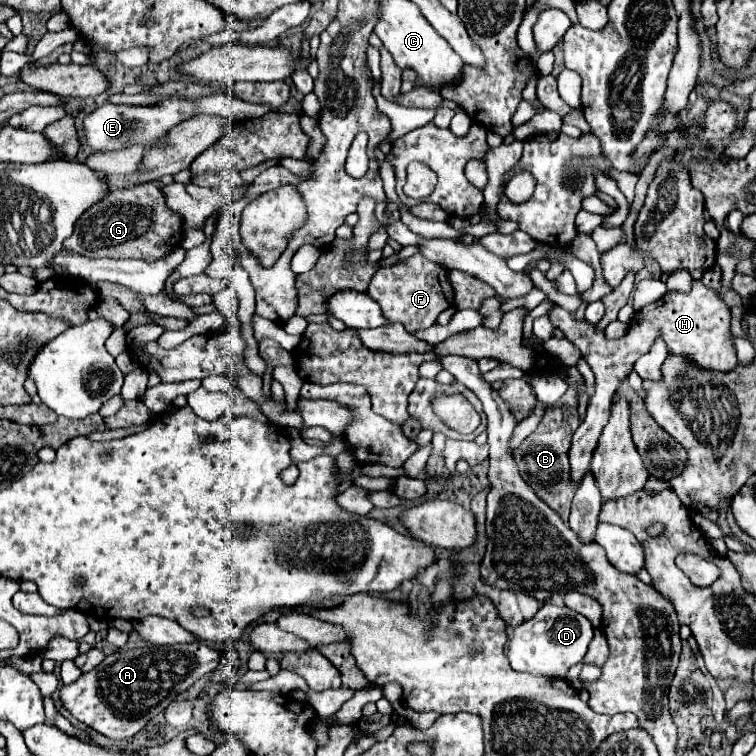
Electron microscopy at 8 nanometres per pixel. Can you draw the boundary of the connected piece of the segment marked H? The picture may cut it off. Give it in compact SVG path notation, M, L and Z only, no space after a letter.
M695 281L695 287L689 293L679 293L679 291L667 291L659 301L643 307L641 311L635 313L633 323L629 325L629 331L621 339L607 341L603 331L595 331L593 325L587 321L575 321L571 313L563 311L561 307L553 307L549 311L551 321L565 333L567 339L571 339L583 353L583 359L589 363L589 367L595 373L595 393L589 399L589 407L585 413L583 423L577 427L571 439L571 449L569 449L569 463L571 463L571 483L579 483L583 477L583 471L587 471L589 461L591 461L591 451L595 449L595 443L601 435L601 429L607 423L609 407L611 407L611 395L619 389L619 383L629 375L633 369L635 361L649 351L653 339L661 335L667 343L669 353L673 355L687 355L695 363L707 369L719 369L719 371L729 371L731 367L737 365L737 355L735 349L729 341L731 331L731 309L725 305L721 295L715 289L705 287L701 281Z

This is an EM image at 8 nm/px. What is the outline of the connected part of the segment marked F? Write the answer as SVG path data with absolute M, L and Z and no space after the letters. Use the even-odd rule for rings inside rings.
M421 253L405 261L397 261L391 267L379 269L367 287L367 295L381 305L383 317L389 323L401 323L409 333L431 327L437 321L437 315L453 305L453 291L447 281L447 269L431 263Z

